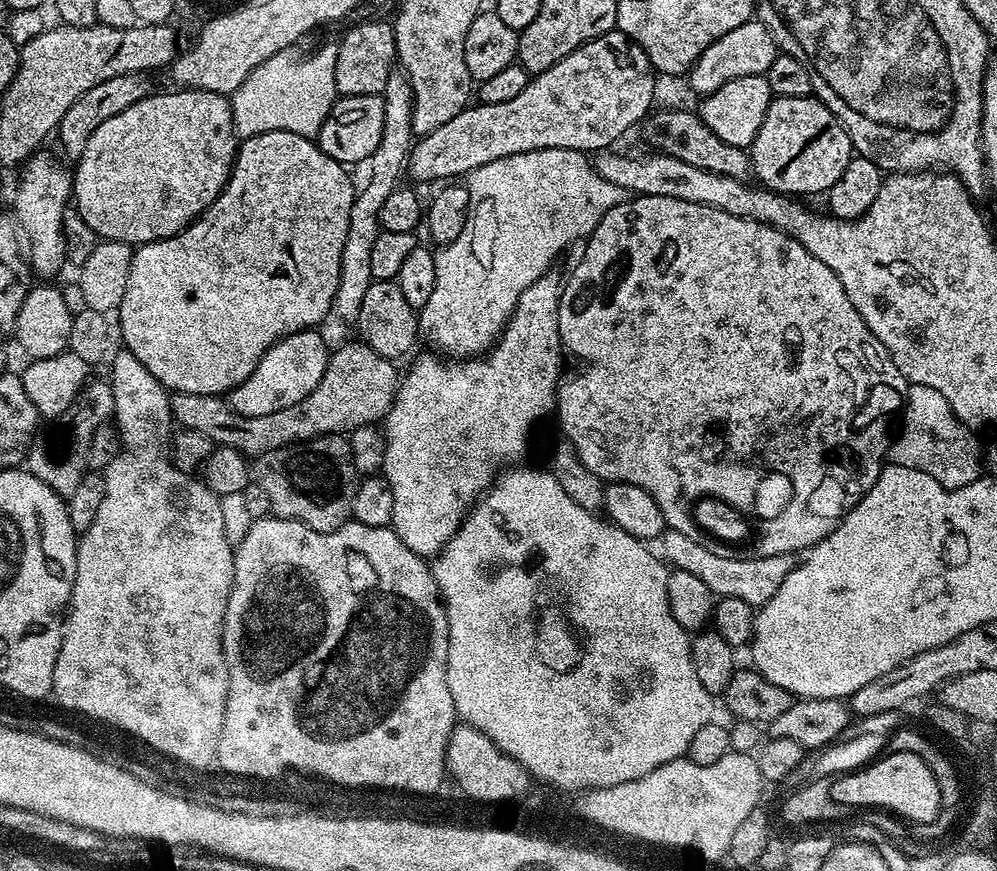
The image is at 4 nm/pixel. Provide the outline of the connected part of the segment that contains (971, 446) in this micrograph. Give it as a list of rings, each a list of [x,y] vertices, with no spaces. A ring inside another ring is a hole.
[[[909,384],[899,420],[898,431],[890,444],[891,463],[910,466],[910,470],[922,470],[922,474],[930,474],[930,478],[943,488],[970,486],[980,479],[981,441],[956,417],[954,410],[950,410],[950,402],[946,402],[938,390]]]

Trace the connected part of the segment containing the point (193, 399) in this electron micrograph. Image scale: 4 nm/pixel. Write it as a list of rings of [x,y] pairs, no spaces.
[[[363,342],[356,344],[344,344],[340,349],[333,351],[328,358],[326,374],[322,374],[322,382],[314,386],[314,390],[302,402],[294,406],[286,406],[286,410],[274,410],[274,414],[262,414],[261,416],[239,416],[233,412],[221,397],[210,394],[186,394],[178,392],[172,396],[172,418],[180,428],[186,430],[198,430],[206,438],[210,438],[213,445],[233,448],[241,452],[245,458],[255,458],[266,454],[270,450],[287,448],[293,444],[299,444],[306,440],[312,440],[315,436],[334,436],[347,434],[358,426],[376,424],[387,416],[390,406],[396,400],[398,387],[397,365],[388,360],[382,354],[378,354],[372,347]]]

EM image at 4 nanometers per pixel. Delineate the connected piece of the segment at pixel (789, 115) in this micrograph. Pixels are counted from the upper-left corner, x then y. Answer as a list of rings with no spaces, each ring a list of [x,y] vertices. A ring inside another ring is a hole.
[[[815,95],[806,98],[777,96],[770,102],[766,118],[762,118],[762,130],[758,130],[752,143],[750,172],[765,188],[793,198],[805,198],[815,192],[827,193],[828,188],[842,178],[842,170],[846,170],[853,155],[848,131]]]

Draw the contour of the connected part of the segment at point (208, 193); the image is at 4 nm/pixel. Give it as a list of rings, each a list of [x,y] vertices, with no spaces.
[[[201,88],[171,91],[161,96],[150,94],[134,102],[134,106],[126,106],[122,114],[114,114],[114,118],[102,122],[90,134],[90,142],[86,142],[79,160],[75,161],[74,207],[97,237],[133,246],[165,240],[188,227],[226,186],[238,147],[229,97]]]

